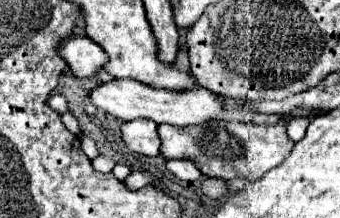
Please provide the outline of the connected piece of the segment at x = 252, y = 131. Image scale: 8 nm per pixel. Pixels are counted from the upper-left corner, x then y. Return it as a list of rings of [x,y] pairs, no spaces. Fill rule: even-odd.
[[[285,118],[275,124],[245,124],[245,122],[225,122],[225,120],[209,120],[209,126],[171,126],[161,124],[161,156],[165,160],[185,158],[195,162],[195,166],[205,174],[221,180],[245,178],[249,182],[259,180],[265,172],[285,162],[285,156],[293,150],[293,140],[287,136]]]

